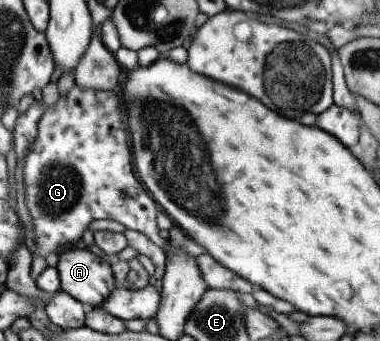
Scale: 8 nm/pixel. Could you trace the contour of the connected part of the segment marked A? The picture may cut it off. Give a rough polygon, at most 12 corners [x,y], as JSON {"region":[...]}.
{"region":[[87,249],[60,251],[59,289],[96,308],[118,287]]}

